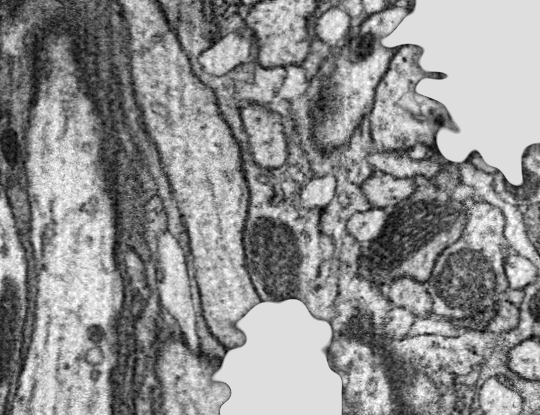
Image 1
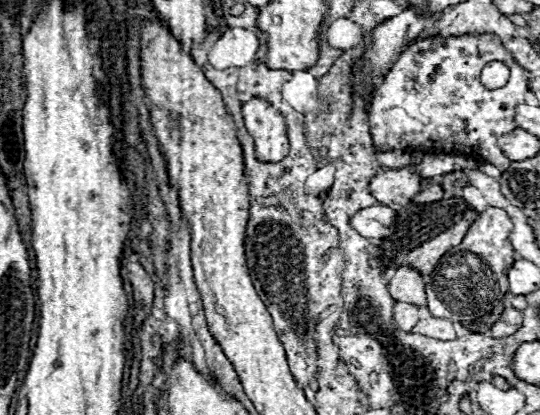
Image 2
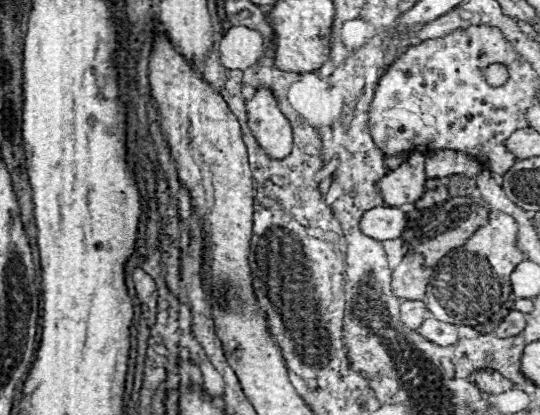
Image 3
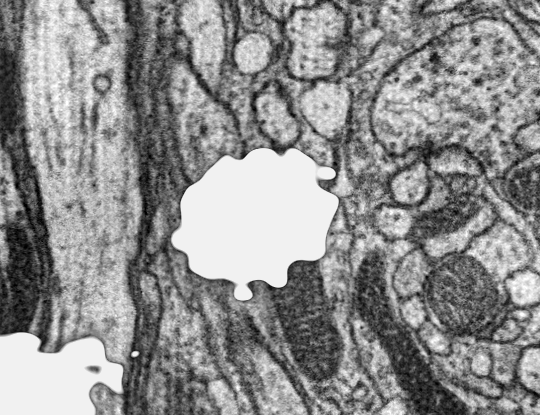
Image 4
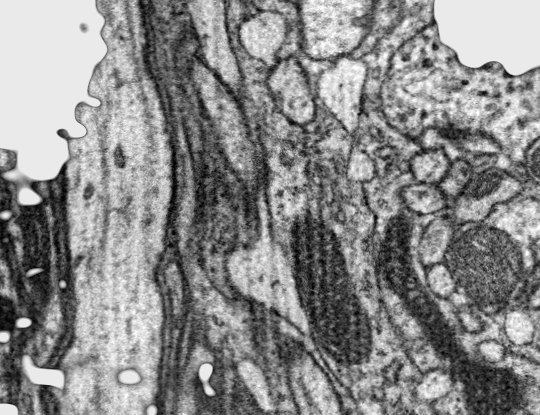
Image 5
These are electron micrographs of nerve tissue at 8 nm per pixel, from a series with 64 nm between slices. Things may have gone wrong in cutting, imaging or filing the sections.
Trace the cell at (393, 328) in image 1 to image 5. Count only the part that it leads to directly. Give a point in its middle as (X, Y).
(441, 282)

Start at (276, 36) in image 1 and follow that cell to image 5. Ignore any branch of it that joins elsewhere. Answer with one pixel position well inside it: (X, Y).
(335, 20)

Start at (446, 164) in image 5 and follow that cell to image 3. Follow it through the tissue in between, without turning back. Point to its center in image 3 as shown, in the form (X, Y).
(402, 187)

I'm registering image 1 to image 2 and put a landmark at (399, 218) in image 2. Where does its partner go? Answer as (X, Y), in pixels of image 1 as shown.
(399, 222)

